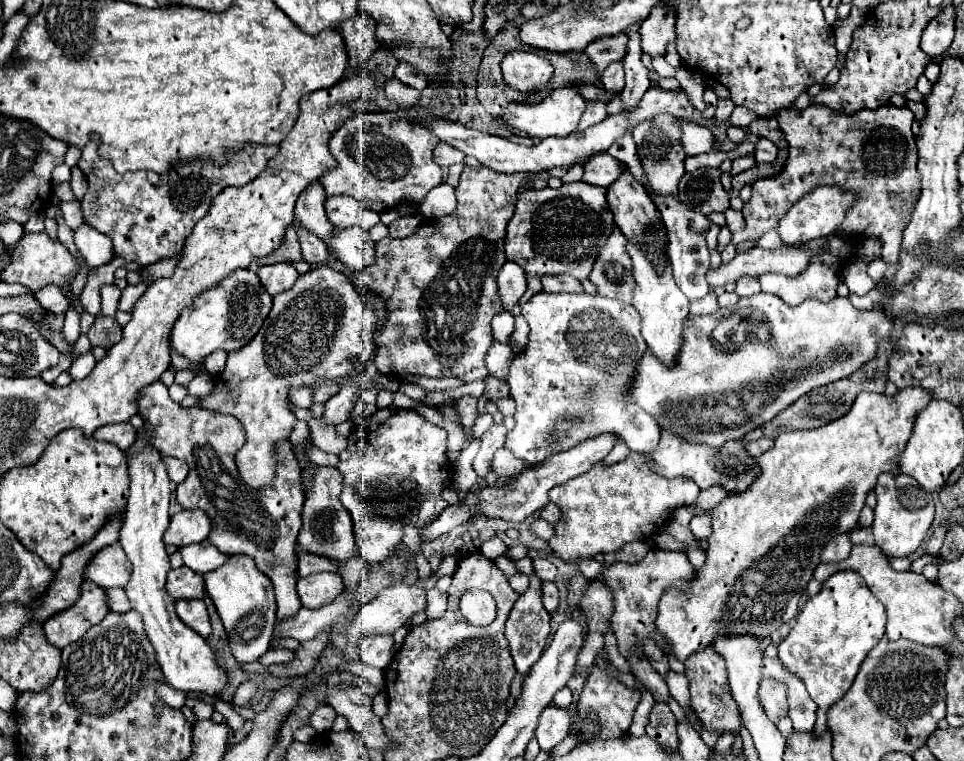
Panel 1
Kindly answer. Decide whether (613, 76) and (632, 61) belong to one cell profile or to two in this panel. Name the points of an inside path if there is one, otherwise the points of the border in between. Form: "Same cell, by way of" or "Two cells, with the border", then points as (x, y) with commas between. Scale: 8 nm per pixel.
Two cells, with the border (620, 94), (622, 92), (622, 89), (625, 87), (624, 68), (621, 61)

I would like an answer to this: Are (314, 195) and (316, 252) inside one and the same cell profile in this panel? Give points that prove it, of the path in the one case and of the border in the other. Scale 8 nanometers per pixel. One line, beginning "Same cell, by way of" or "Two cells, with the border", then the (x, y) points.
Two cells, with the border (296, 221), (299, 221), (301, 224), (304, 224), (305, 228), (308, 228), (311, 232), (314, 232), (314, 235), (317, 235), (318, 239), (327, 241)

